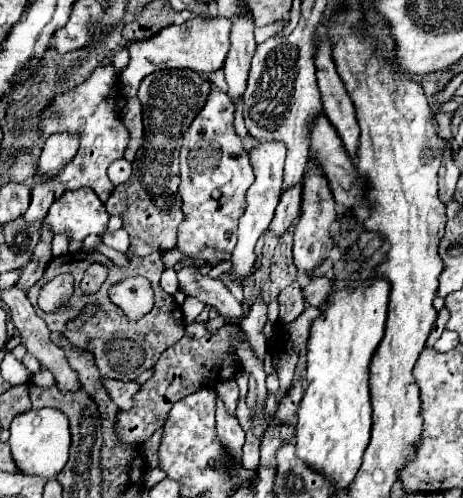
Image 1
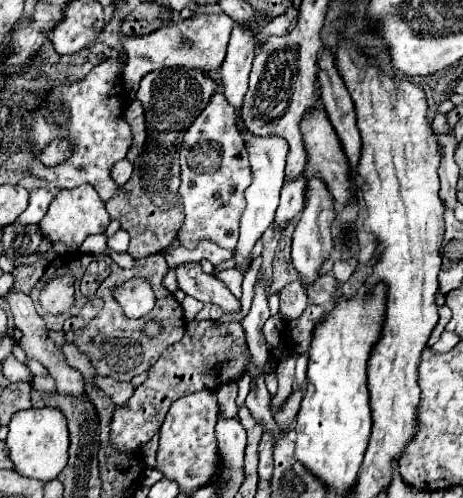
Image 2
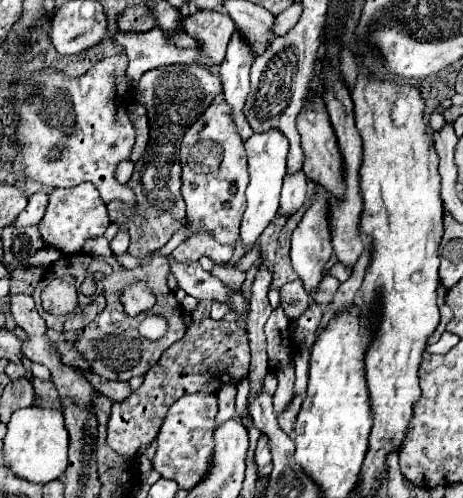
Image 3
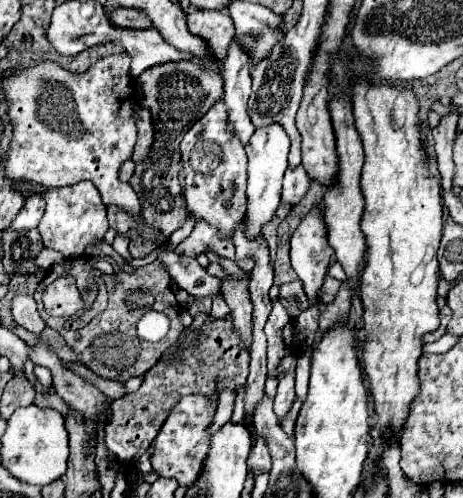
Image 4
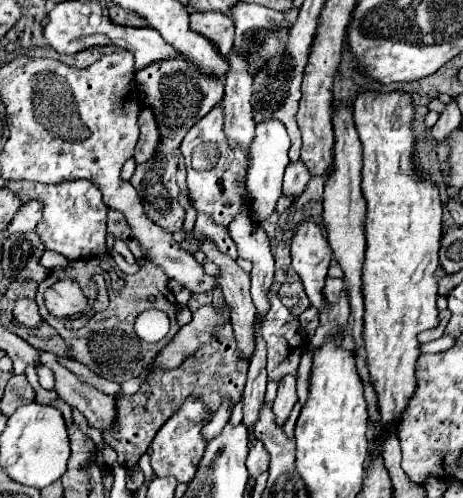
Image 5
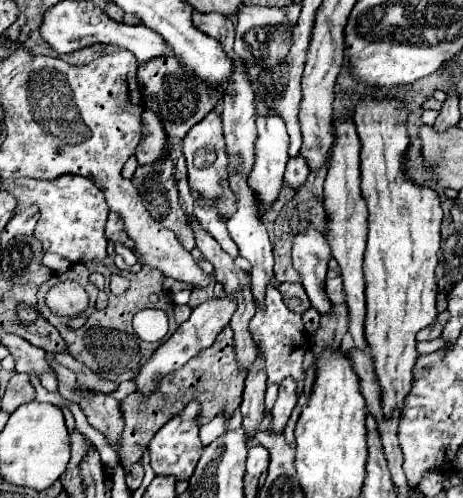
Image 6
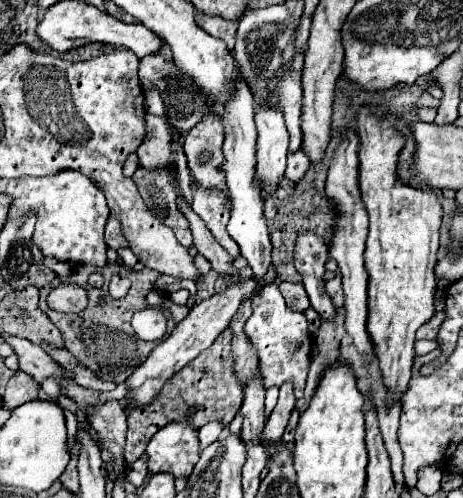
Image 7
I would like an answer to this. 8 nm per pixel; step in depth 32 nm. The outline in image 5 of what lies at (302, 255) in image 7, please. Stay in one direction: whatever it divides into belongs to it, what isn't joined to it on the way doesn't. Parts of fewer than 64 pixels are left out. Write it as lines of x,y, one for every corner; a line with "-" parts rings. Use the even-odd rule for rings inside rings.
314,218
304,220
304,224
298,226
292,238
292,268
300,276
312,306
316,306
318,310
326,306
322,288
330,266
330,258
332,248
326,240
322,226

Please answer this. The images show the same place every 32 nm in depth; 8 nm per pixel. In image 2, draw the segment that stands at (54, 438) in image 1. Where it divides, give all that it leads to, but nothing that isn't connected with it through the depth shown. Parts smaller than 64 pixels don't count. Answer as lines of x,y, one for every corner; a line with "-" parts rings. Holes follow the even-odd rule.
28,408
26,412
18,412
12,416
10,432
6,438
6,446
10,450
10,460
14,462
14,470
28,478
38,480
54,480
64,470
68,462
68,426
66,418
56,408

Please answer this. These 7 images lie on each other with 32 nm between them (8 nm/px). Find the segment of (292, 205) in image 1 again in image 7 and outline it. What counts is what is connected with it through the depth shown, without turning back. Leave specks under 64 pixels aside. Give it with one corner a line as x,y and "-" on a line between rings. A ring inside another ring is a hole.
302,150
294,152
294,154
288,154
288,166
286,166
286,174
284,176
292,184
298,184
304,178
308,166
310,166
310,160
308,160
308,156
304,156

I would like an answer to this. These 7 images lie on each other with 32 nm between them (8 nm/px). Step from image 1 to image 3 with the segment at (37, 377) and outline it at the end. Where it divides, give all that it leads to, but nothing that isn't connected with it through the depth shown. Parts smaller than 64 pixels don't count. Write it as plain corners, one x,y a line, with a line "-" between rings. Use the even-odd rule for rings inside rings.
34,378
32,384
34,384
36,394
40,396
42,406
52,406
52,408
60,410
60,402
56,402
56,400
58,400
58,392
56,392
56,386
54,386
52,380
40,380
40,378

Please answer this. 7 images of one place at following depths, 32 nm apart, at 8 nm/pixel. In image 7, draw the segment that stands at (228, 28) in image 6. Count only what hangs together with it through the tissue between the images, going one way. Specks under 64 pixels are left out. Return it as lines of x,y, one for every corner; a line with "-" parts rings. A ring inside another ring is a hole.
196,12
195,21
204,32
208,32
210,36
222,38
228,46
228,50
232,52
234,48
234,36
236,36
236,24
230,20
224,20
220,16
208,16
204,12

